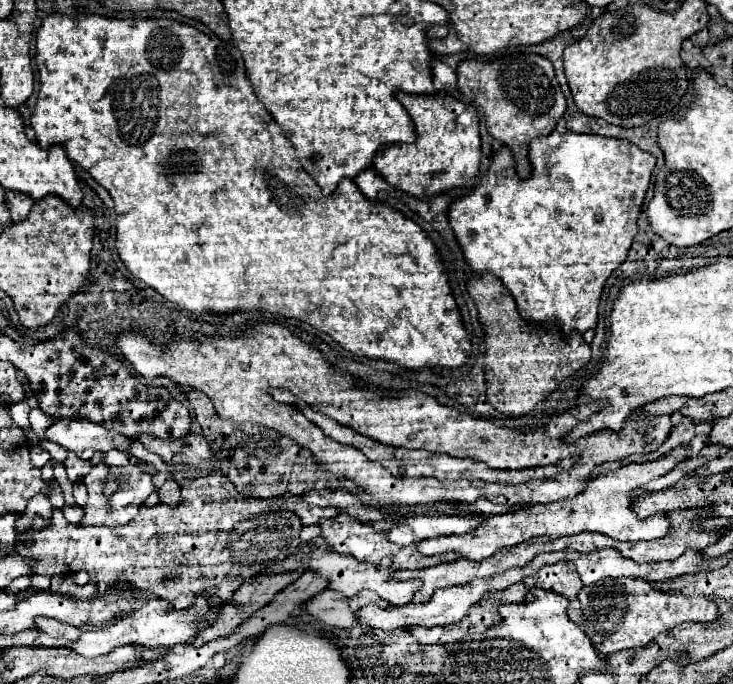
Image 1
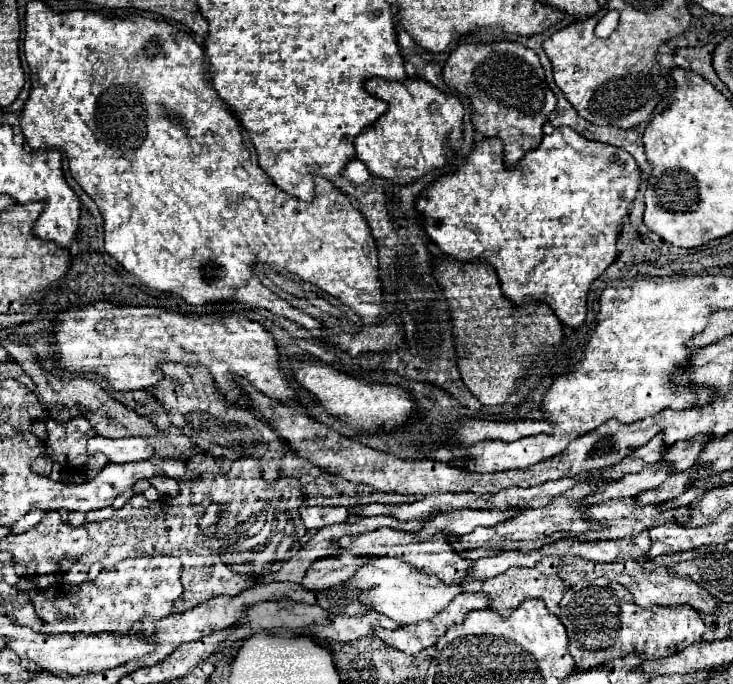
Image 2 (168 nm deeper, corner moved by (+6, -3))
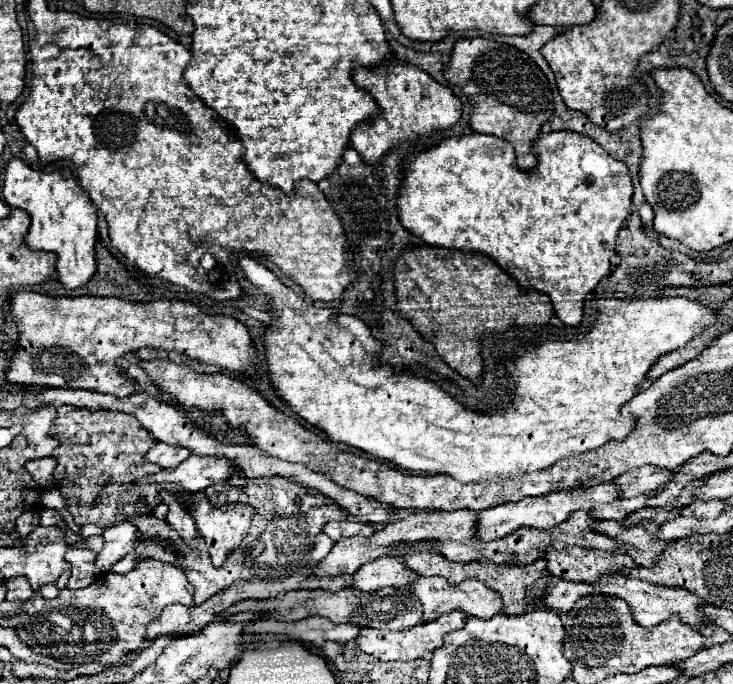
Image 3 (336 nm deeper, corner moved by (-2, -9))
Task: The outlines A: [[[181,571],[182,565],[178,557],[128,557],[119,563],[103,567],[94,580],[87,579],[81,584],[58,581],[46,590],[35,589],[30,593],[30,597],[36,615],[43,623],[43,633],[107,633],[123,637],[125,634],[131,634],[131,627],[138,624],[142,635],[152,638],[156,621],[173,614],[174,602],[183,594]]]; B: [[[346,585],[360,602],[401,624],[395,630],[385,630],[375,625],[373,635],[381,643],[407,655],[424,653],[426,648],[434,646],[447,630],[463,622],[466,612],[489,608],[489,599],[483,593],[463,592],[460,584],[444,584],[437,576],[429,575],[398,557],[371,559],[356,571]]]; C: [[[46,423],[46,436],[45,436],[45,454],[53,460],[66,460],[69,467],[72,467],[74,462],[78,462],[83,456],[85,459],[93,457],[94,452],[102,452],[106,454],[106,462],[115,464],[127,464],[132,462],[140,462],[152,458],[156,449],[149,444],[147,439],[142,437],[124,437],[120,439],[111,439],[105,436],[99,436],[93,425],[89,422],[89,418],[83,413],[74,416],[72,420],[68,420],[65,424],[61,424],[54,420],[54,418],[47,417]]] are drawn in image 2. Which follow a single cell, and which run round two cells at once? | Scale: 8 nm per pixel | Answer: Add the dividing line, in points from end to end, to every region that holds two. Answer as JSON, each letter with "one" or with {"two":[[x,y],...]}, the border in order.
{"A":"one","B":{"two":[[462,592],[458,593],[431,618],[401,626]]},"C":{"two":[[97,435],[92,436],[88,440],[88,456]]}}

